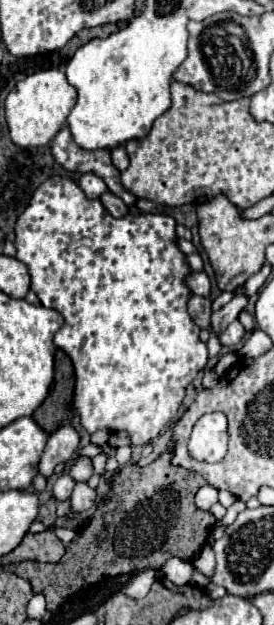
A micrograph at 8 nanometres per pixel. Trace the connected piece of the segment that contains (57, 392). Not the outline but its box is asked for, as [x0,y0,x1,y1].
[33,353,75,433]

